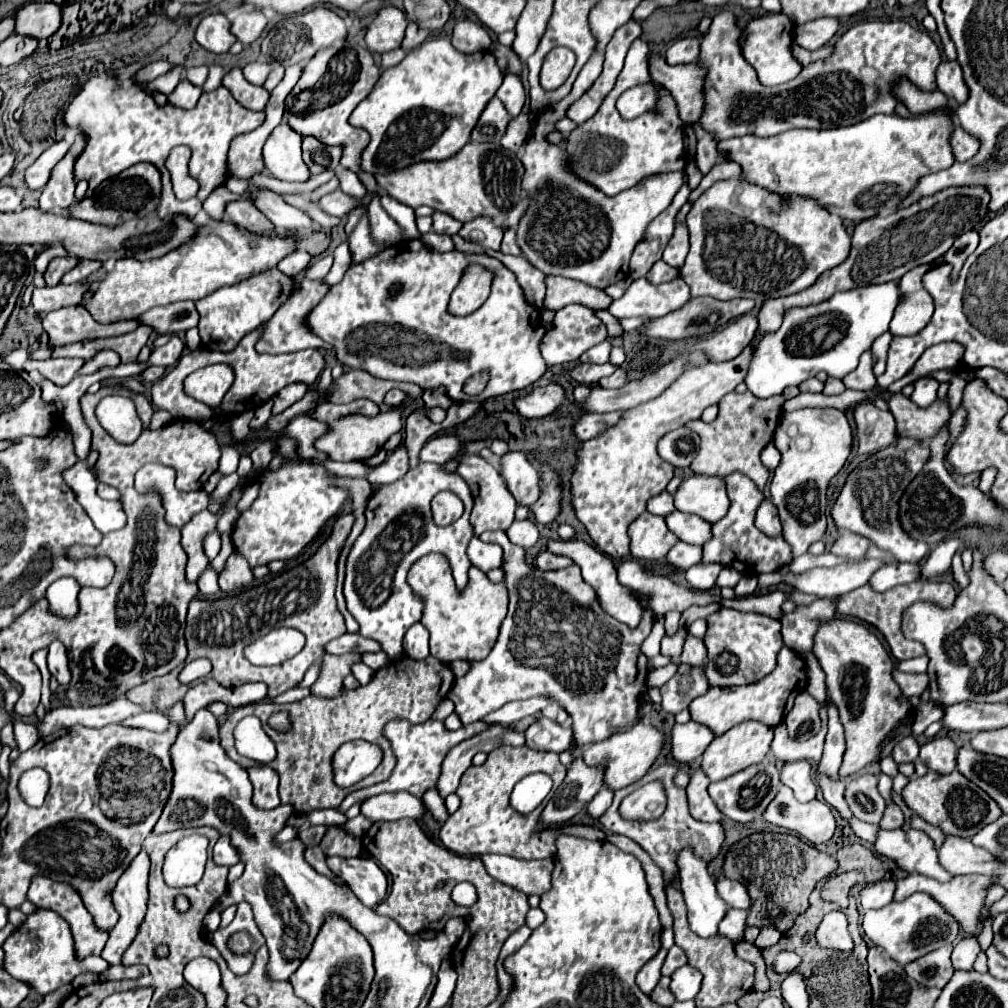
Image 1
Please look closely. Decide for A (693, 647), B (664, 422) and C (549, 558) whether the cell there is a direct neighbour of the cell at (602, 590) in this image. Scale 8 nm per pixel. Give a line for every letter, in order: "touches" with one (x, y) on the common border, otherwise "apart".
A: apart
B: touches (605, 553)
C: touches (559, 554)

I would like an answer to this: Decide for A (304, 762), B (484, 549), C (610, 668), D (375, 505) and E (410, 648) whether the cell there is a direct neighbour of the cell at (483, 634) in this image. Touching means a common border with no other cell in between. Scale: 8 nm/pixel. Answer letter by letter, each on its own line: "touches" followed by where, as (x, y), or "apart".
A: touches (438, 659)
B: touches (478, 568)
C: touches (500, 625)
D: touches (451, 574)
E: touches (429, 636)

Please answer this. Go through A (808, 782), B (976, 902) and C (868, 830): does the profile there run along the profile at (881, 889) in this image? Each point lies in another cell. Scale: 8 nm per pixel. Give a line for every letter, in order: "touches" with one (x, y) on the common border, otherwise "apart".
A: apart
B: touches (894, 890)
C: apart

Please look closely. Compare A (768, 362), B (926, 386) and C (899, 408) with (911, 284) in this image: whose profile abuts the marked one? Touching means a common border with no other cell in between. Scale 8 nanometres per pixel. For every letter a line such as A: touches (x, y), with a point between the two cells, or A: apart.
A: touches (897, 304)
B: apart
C: apart

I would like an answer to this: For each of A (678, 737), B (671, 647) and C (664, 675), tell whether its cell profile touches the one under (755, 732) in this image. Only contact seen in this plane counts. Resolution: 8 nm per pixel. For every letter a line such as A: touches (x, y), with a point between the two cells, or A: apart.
A: touches (706, 748)
B: apart
C: apart

